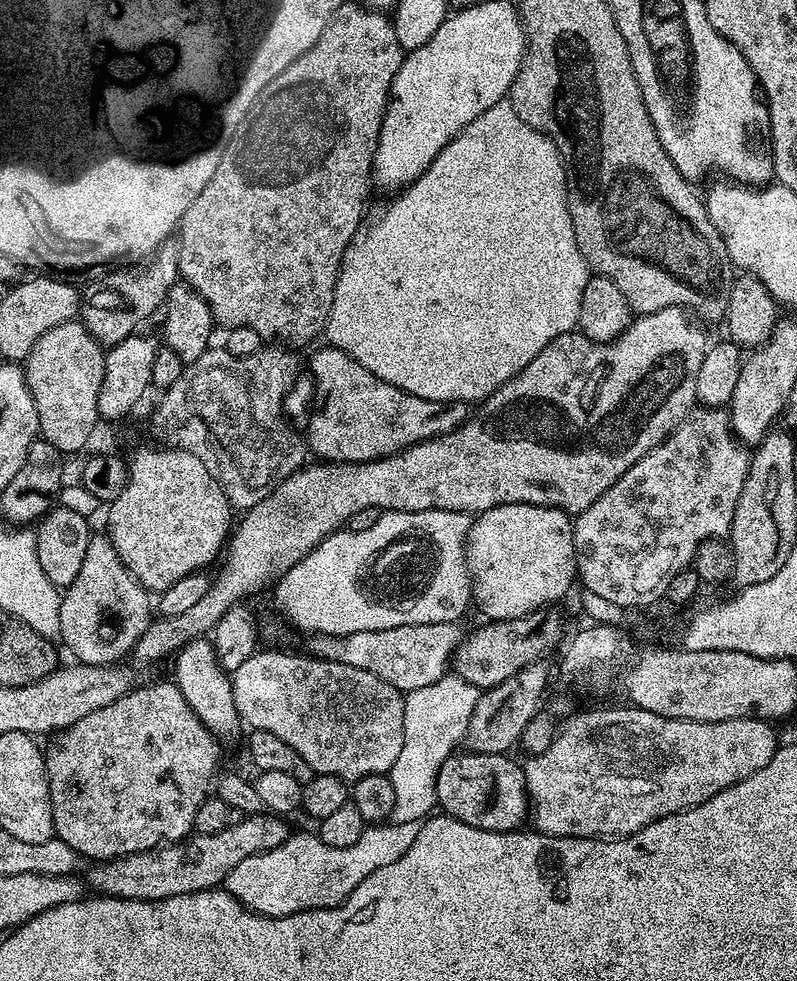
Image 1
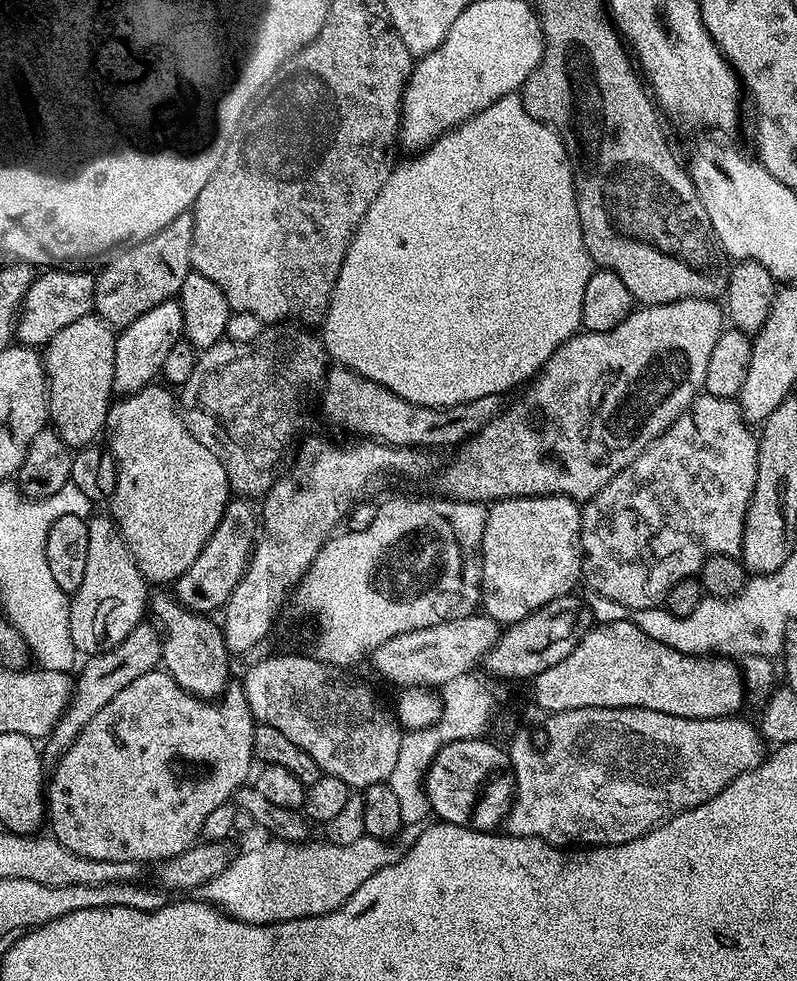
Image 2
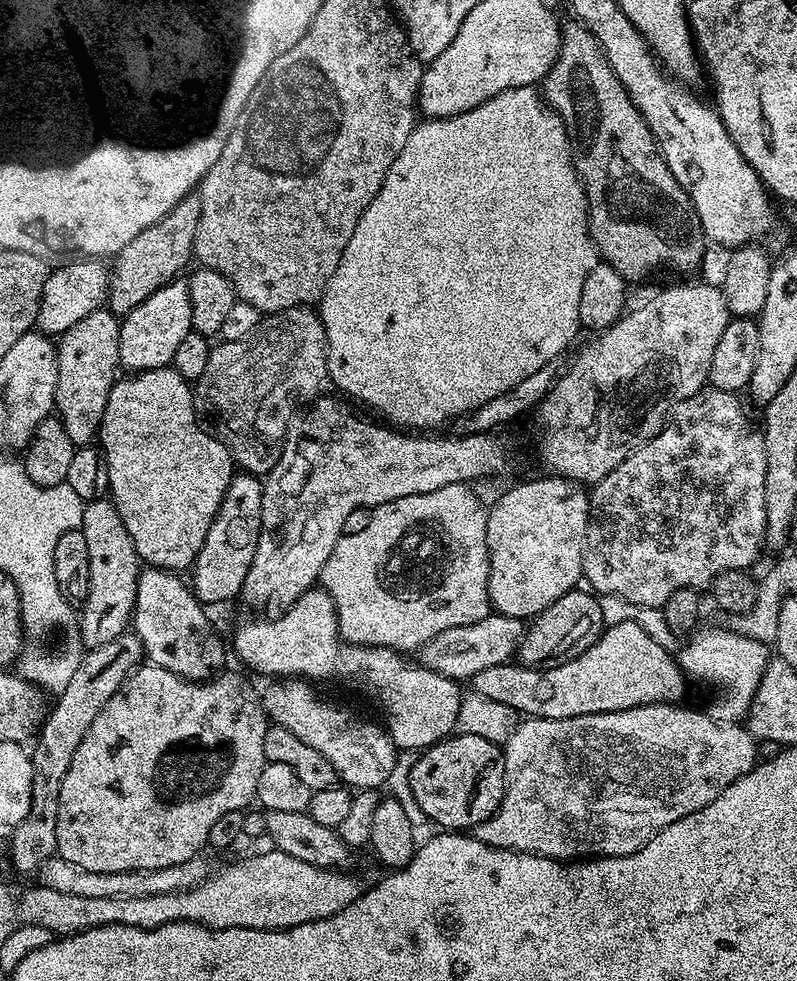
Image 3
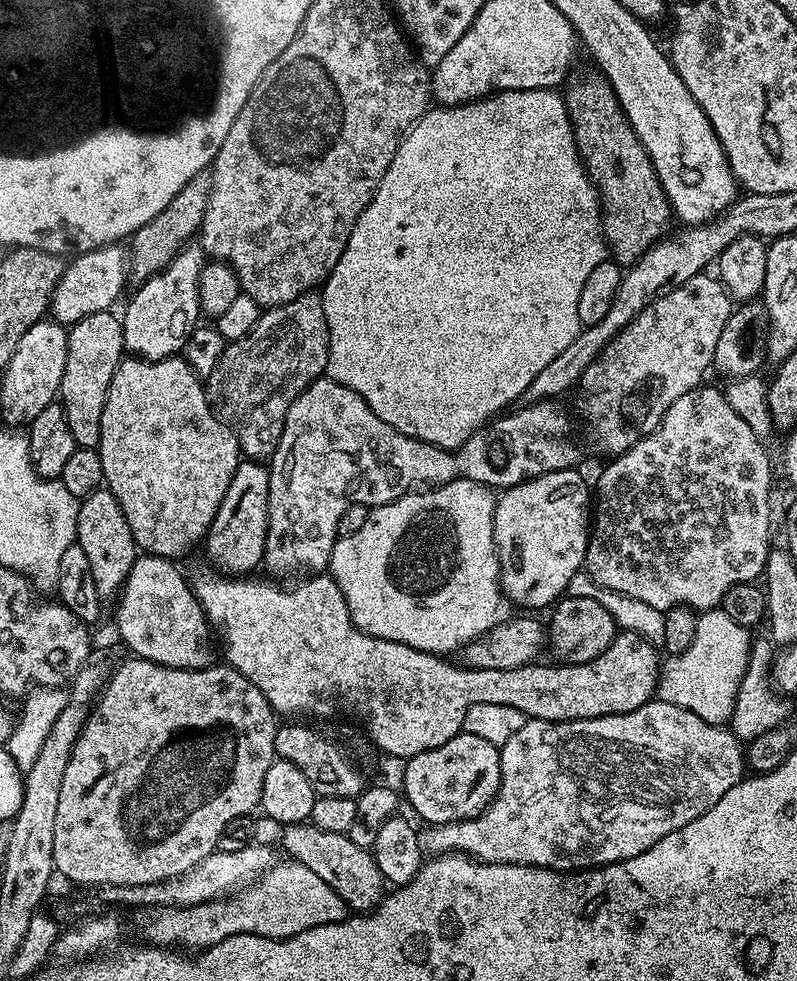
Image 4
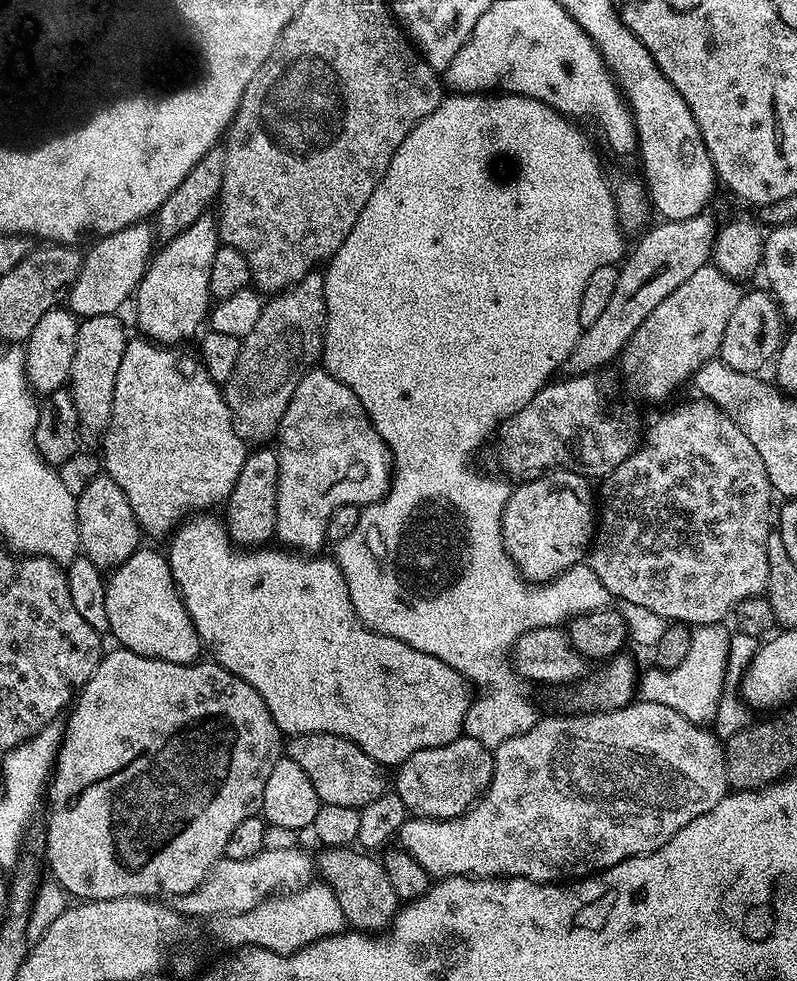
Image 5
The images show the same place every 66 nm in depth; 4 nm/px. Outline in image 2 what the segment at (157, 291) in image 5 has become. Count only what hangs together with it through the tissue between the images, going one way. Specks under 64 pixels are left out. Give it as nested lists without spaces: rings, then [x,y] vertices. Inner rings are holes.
[[[175,299],[164,300],[154,305],[146,314],[130,322],[117,335],[114,346],[113,393],[127,394],[146,388],[160,376],[160,367],[166,360],[166,354],[181,339],[184,331],[184,319],[179,303]]]

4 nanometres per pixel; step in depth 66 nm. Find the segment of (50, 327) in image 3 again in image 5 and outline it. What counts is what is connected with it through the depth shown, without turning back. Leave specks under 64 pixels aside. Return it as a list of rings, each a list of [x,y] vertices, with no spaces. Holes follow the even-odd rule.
[[[151,223],[131,224],[109,236],[101,236],[83,257],[80,273],[66,292],[67,307],[78,318],[110,316],[119,313],[124,303],[133,299],[150,261],[154,256],[154,228]]]

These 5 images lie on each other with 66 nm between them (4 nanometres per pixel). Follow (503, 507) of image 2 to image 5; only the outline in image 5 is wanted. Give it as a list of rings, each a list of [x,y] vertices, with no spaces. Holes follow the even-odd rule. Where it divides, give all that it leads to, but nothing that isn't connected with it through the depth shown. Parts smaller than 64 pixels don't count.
[[[557,470],[517,483],[512,488],[506,510],[502,514],[502,538],[514,566],[524,575],[525,580],[533,584],[546,584],[585,559],[598,523],[594,488],[588,484],[591,484],[589,477],[580,475],[579,471]]]

